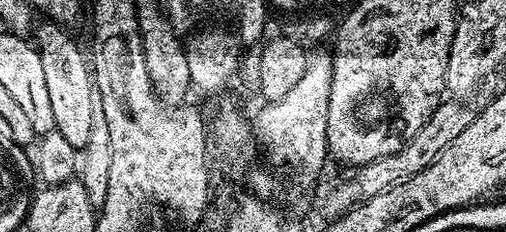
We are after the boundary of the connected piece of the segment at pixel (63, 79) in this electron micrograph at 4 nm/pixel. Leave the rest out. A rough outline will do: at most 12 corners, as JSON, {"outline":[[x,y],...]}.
{"outline":[[67,27],[34,32],[54,129],[77,150],[90,139],[89,57]]}

